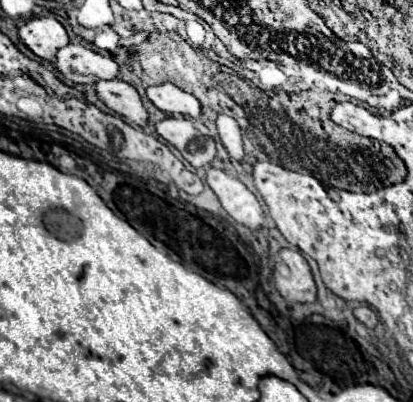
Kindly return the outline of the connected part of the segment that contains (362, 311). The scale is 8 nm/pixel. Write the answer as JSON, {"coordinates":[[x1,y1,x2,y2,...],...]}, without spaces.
{"coordinates":[[359,306,359,308,355,308,355,316,357,316,357,320,359,322,363,322,367,328,375,328,377,326,377,316,375,316,375,312,369,308,369,306]]}

